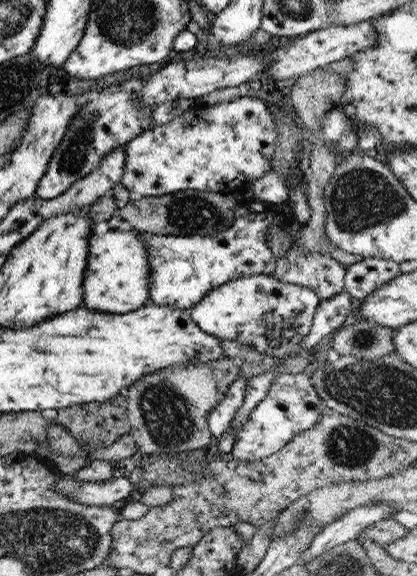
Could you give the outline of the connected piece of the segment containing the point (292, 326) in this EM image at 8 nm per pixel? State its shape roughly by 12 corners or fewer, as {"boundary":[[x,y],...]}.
{"boundary":[[273,274],[212,288],[206,333],[273,359],[303,354],[319,297]]}

